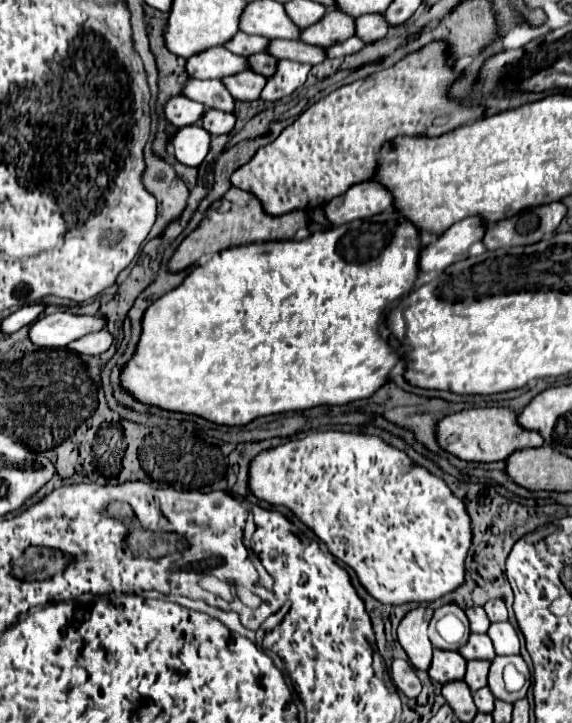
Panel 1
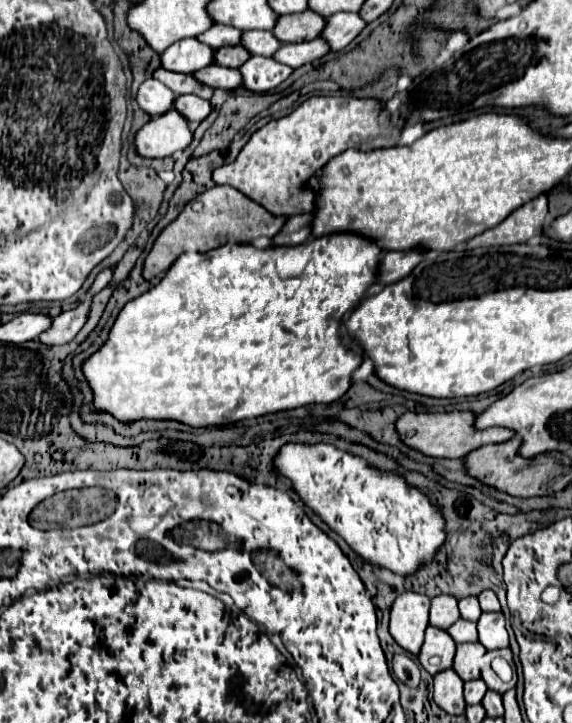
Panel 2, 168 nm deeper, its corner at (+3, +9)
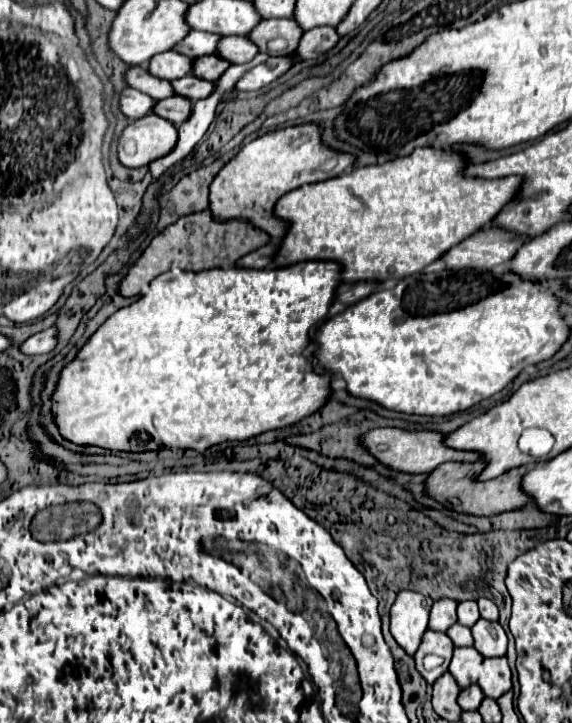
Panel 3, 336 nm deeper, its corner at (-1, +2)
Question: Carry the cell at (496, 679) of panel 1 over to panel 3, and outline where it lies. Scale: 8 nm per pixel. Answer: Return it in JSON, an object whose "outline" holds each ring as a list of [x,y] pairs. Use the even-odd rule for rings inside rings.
{"outline":[[[485,658],[477,682],[487,698],[497,700],[501,694],[509,692],[513,688],[511,684],[511,668],[507,664],[507,658]]]}

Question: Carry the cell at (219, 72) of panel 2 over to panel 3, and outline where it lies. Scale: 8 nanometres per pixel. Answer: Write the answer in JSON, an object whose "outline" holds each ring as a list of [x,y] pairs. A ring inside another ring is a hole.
{"outline":[[[193,74],[185,76],[185,78],[179,78],[175,82],[171,82],[175,92],[185,96],[185,98],[191,98],[191,100],[199,100],[199,98],[207,98],[213,88],[215,88],[215,82],[207,82],[207,80],[201,80],[201,78],[195,78]]]}

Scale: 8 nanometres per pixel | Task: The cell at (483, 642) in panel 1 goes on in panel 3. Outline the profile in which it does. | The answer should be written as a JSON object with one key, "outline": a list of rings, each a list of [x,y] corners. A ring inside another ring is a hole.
{"outline":[[[453,624],[447,630],[447,636],[453,640],[455,646],[473,646],[473,638],[471,638],[471,630],[463,624]]]}

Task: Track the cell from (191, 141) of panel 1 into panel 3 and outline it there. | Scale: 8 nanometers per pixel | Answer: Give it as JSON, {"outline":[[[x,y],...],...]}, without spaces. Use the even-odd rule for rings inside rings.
{"outline":[[[147,114],[123,130],[117,144],[119,160],[127,168],[147,166],[153,160],[167,156],[175,148],[177,138],[177,128],[171,122],[157,114]]]}

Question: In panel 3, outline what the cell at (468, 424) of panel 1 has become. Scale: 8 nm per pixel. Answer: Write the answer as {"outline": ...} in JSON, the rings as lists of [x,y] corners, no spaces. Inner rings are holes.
{"outline":[[[377,428],[361,436],[361,442],[367,446],[367,450],[383,464],[409,472],[409,474],[421,474],[431,472],[437,466],[445,462],[475,462],[481,460],[481,452],[473,450],[455,450],[445,444],[445,434],[437,430],[401,430],[401,428]]]}

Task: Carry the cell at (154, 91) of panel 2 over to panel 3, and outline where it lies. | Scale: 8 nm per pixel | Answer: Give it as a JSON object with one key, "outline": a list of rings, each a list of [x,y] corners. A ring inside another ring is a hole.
{"outline":[[[125,88],[121,92],[121,112],[131,118],[131,120],[139,120],[147,114],[151,114],[155,108],[155,100],[139,90],[133,88]]]}

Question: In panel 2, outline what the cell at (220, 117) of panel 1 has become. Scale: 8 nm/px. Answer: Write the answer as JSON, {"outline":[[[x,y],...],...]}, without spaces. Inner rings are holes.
{"outline":[[[179,95],[175,97],[173,109],[179,111],[189,123],[201,123],[211,113],[211,103],[195,95]]]}

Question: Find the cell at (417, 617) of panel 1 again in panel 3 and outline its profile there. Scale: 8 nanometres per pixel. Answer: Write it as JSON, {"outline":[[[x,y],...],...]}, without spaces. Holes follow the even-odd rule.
{"outline":[[[411,590],[399,592],[395,604],[391,606],[391,634],[409,656],[413,656],[421,644],[429,624],[431,606],[431,598]]]}

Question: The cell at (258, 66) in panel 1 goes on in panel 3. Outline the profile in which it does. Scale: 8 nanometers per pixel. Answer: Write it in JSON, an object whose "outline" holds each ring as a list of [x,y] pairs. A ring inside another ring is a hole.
{"outline":[[[217,54],[211,56],[203,56],[203,58],[195,58],[193,64],[193,74],[197,78],[205,78],[205,80],[219,80],[221,74],[229,68],[231,64],[223,58],[219,58]]]}

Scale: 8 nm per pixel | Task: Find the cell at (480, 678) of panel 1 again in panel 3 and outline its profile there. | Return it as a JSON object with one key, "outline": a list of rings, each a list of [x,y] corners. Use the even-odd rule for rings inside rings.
{"outline":[[[455,648],[449,672],[461,688],[467,688],[471,684],[477,684],[481,662],[483,656],[475,648]]]}

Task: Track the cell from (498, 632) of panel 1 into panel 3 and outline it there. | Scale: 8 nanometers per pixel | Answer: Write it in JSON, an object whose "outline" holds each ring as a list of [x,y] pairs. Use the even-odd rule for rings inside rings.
{"outline":[[[481,618],[475,622],[471,632],[475,638],[475,648],[485,658],[507,654],[507,634],[499,622],[491,622],[491,620]]]}

